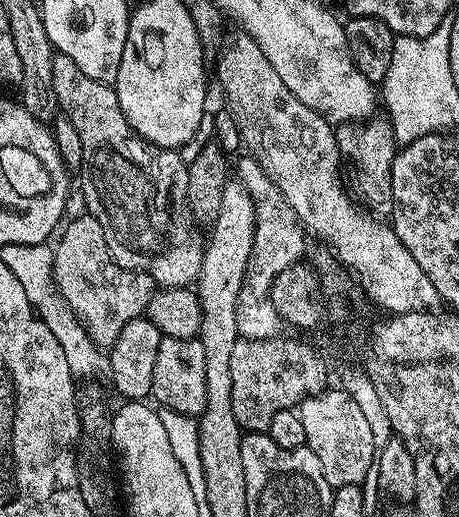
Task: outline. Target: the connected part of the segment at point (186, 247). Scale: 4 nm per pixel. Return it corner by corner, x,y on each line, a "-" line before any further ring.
55,55
52,62
52,90
56,90
60,112
71,120
83,143
82,168
86,172
86,208
100,222
110,239
114,260
127,272
143,272
153,278
158,288
184,288
193,285
202,269
203,241
194,237
196,221
188,211
188,164
181,151
150,144
128,126
118,95
109,84
88,78
76,62

